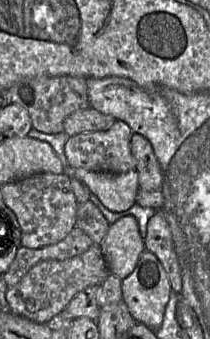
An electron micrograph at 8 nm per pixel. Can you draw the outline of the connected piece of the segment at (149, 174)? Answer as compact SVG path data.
M133 133L130 148L136 162L135 171L138 174L139 188L159 191L163 176L151 143L141 134Z

